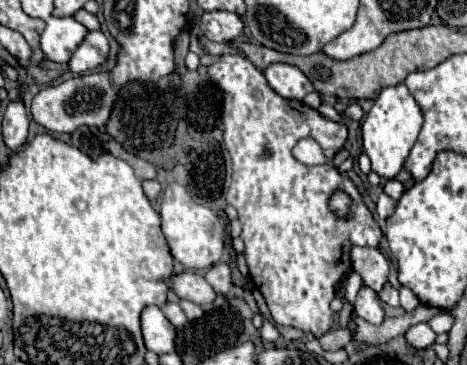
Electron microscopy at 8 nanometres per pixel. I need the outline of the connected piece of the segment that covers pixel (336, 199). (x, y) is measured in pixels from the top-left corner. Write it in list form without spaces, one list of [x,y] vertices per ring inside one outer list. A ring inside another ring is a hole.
[[[333,192],[331,198],[329,198],[329,208],[339,216],[339,218],[347,218],[351,206],[350,197],[347,196],[347,192]]]

